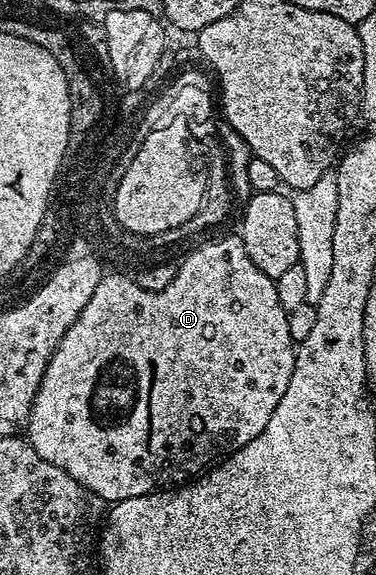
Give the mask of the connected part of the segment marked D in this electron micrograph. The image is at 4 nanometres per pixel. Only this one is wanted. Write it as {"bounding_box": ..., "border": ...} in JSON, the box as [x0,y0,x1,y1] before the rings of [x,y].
{"bounding_box":[24,234,296,502],"border":[[[234,234],[234,236],[224,237],[223,240],[216,240],[204,243],[188,251],[190,253],[187,254],[186,261],[182,265],[180,263],[177,265],[172,282],[168,282],[168,286],[164,286],[164,290],[159,292],[140,290],[140,286],[136,286],[136,282],[129,275],[103,275],[102,281],[96,286],[96,294],[92,294],[92,298],[88,298],[88,306],[84,306],[84,310],[80,310],[80,316],[76,318],[76,322],[72,322],[72,326],[66,331],[64,338],[58,343],[58,348],[52,354],[48,366],[44,370],[44,378],[36,390],[34,405],[24,425],[25,439],[30,441],[30,445],[34,447],[36,454],[40,454],[40,458],[44,458],[44,462],[52,462],[52,466],[60,466],[60,470],[64,470],[64,474],[76,478],[78,484],[82,484],[88,490],[92,490],[103,502],[117,502],[124,498],[136,498],[149,492],[157,492],[169,489],[171,486],[181,485],[183,482],[197,477],[199,473],[209,469],[215,462],[232,455],[236,450],[240,450],[244,446],[248,446],[248,442],[252,442],[252,438],[256,438],[256,434],[260,434],[264,430],[264,426],[268,426],[268,418],[272,418],[272,410],[276,410],[280,398],[284,398],[284,390],[288,390],[288,378],[292,378],[292,370],[294,369],[296,345],[292,334],[288,334],[287,312],[284,310],[284,306],[280,306],[280,297],[276,294],[276,286],[274,285],[275,277],[261,272],[256,266],[256,262],[252,262],[252,258],[248,258],[248,250],[244,246],[241,235]]]}

